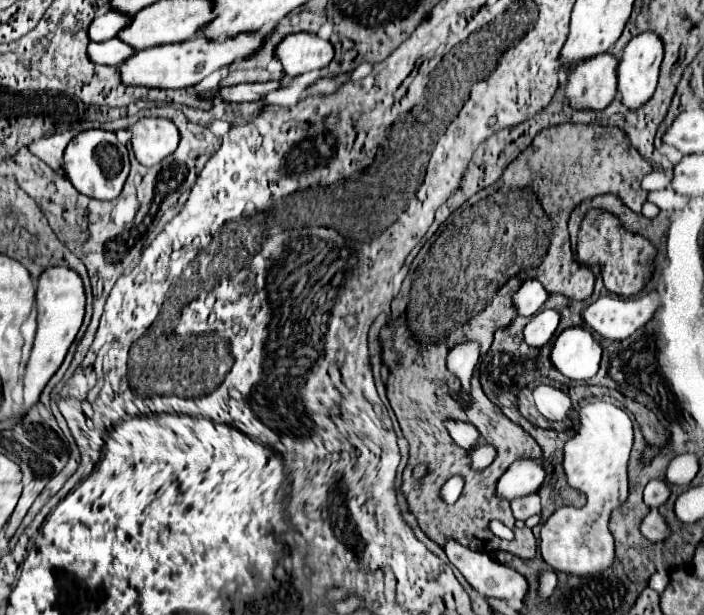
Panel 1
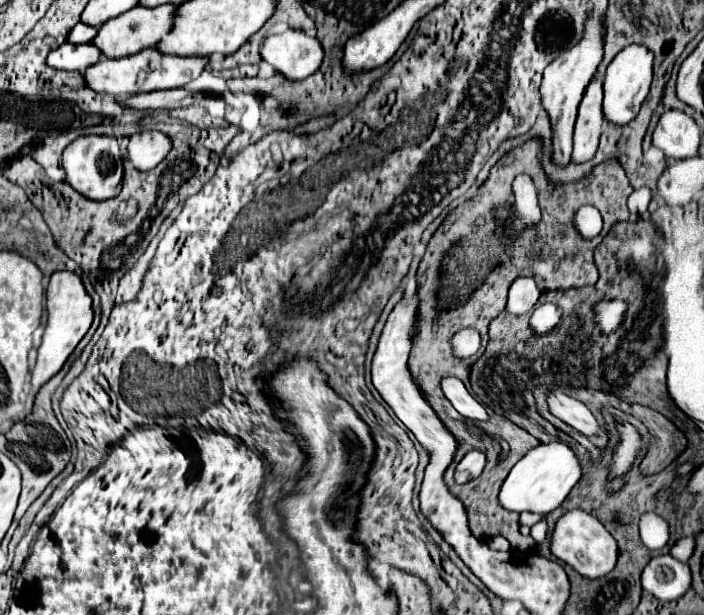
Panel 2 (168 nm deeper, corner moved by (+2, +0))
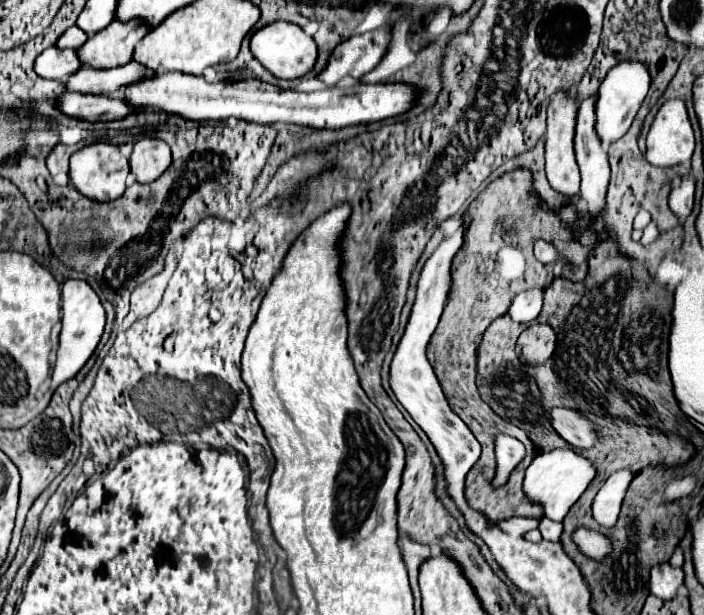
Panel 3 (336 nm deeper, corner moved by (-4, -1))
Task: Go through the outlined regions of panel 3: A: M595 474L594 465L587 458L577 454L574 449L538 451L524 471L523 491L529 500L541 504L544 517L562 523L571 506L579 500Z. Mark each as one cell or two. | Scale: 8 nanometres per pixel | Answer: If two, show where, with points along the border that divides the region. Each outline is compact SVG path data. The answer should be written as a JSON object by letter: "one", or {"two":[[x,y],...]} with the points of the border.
{"A":"one"}

